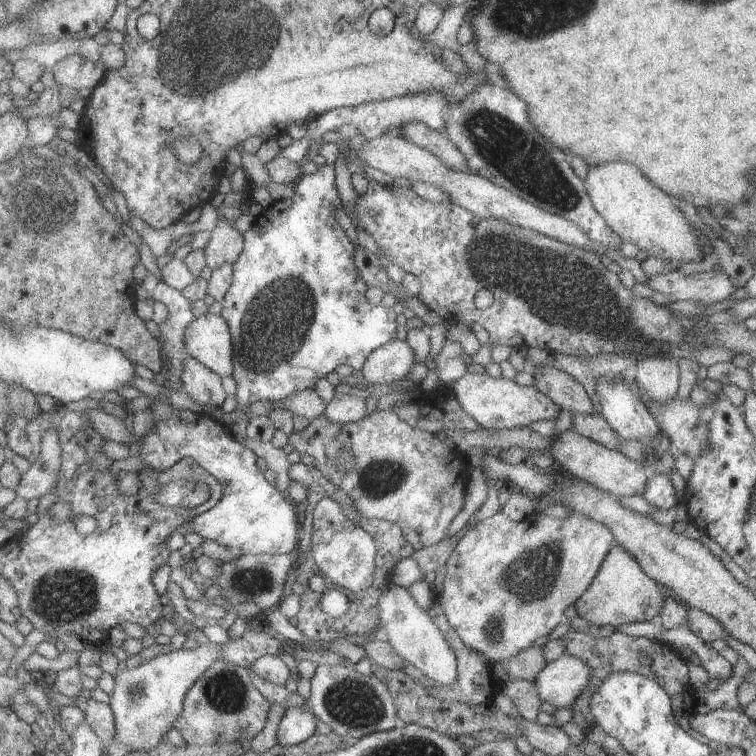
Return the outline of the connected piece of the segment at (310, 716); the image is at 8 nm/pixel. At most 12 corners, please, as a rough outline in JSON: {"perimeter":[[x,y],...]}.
{"perimeter":[[289,708],[278,728],[277,744],[292,746],[315,734],[313,710]]}

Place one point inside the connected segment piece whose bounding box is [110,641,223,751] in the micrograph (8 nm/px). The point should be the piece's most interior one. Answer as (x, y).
(148, 699)

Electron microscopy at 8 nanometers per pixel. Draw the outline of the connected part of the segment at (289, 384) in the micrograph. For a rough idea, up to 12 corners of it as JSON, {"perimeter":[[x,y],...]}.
{"perimeter":[[335,166],[244,233],[222,301],[245,444],[261,401],[397,340]]}

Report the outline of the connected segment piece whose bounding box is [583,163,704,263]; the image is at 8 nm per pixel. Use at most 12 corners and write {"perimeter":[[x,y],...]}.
{"perimeter":[[630,163],[589,164],[583,186],[622,242],[704,257],[673,198]]}

